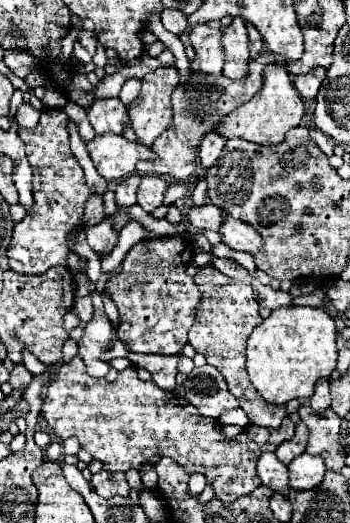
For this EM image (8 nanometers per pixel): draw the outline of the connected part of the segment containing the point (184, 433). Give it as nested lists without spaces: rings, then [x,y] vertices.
[[[79,357],[63,363],[51,377],[41,415],[57,437],[77,437],[81,447],[87,449],[93,459],[105,463],[107,471],[139,469],[143,461],[161,453],[183,465],[189,473],[207,475],[209,485],[215,489],[215,497],[225,503],[259,487],[261,479],[255,471],[259,455],[263,451],[275,451],[295,433],[295,423],[285,417],[279,429],[249,425],[239,437],[227,439],[215,419],[199,415],[191,403],[159,389],[153,381],[141,381],[135,367],[125,369],[113,383],[109,383],[105,377],[95,379],[85,375],[85,363]]]

